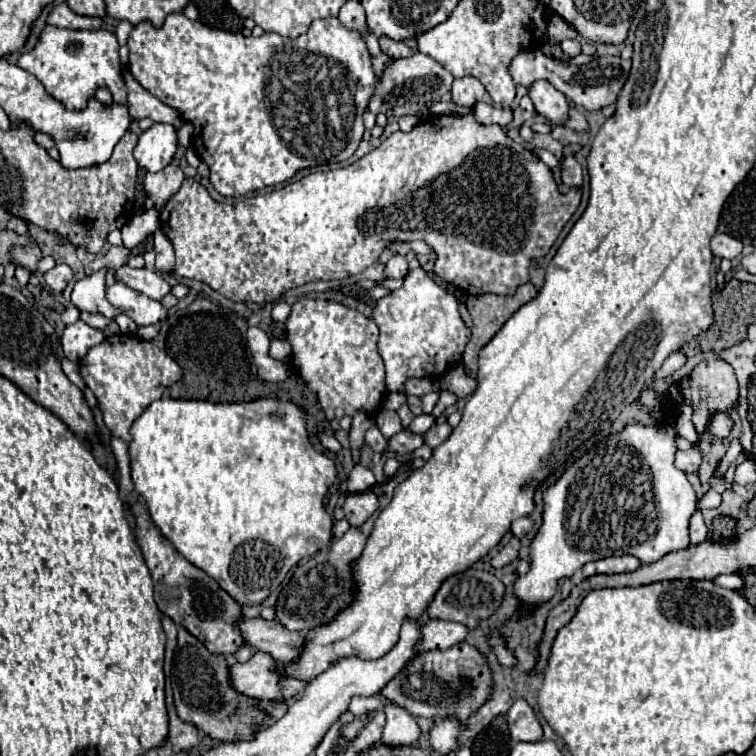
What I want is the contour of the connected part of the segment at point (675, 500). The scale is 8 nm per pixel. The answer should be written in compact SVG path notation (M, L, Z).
M631 422L621 432L609 434L575 460L557 482L543 492L543 522L531 540L529 572L519 576L513 586L513 594L519 608L535 612L541 604L551 600L557 592L561 578L571 578L585 562L593 562L609 556L631 554L643 564L657 562L661 556L683 550L689 546L689 518L695 512L697 498L683 470L675 466L675 430L669 424L641 424Z

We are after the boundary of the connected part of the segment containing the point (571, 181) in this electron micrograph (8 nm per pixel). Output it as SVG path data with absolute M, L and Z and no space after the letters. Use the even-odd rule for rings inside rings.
M569 156L569 158L565 158L563 162L561 162L561 170L563 170L563 182L567 184L567 186L581 186L583 184L583 172L581 172L581 164L573 158L573 156Z

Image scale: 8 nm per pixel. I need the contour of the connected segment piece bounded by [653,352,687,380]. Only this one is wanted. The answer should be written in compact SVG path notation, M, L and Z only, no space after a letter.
M675 352L675 354L671 354L665 362L663 362L663 366L655 372L655 376L653 376L653 380L661 380L661 378L669 378L673 372L677 372L683 364L685 364L685 354L683 352Z

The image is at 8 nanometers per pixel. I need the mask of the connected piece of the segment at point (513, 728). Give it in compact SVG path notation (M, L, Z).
M521 698L517 700L507 714L509 734L513 742L537 742L543 738L541 724L533 712L533 708Z

